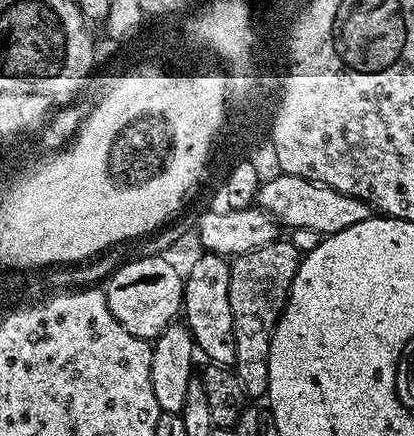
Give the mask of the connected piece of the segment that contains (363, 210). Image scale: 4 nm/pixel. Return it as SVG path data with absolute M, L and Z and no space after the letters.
M278 172L276 176L270 181L269 178L262 180L257 189L255 205L264 213L270 213L278 226L285 228L286 225L286 230L306 228L328 235L347 231L347 227L355 227L355 223L363 223L371 215L371 206L366 201L343 195L343 191L335 191L330 185L282 172Z

